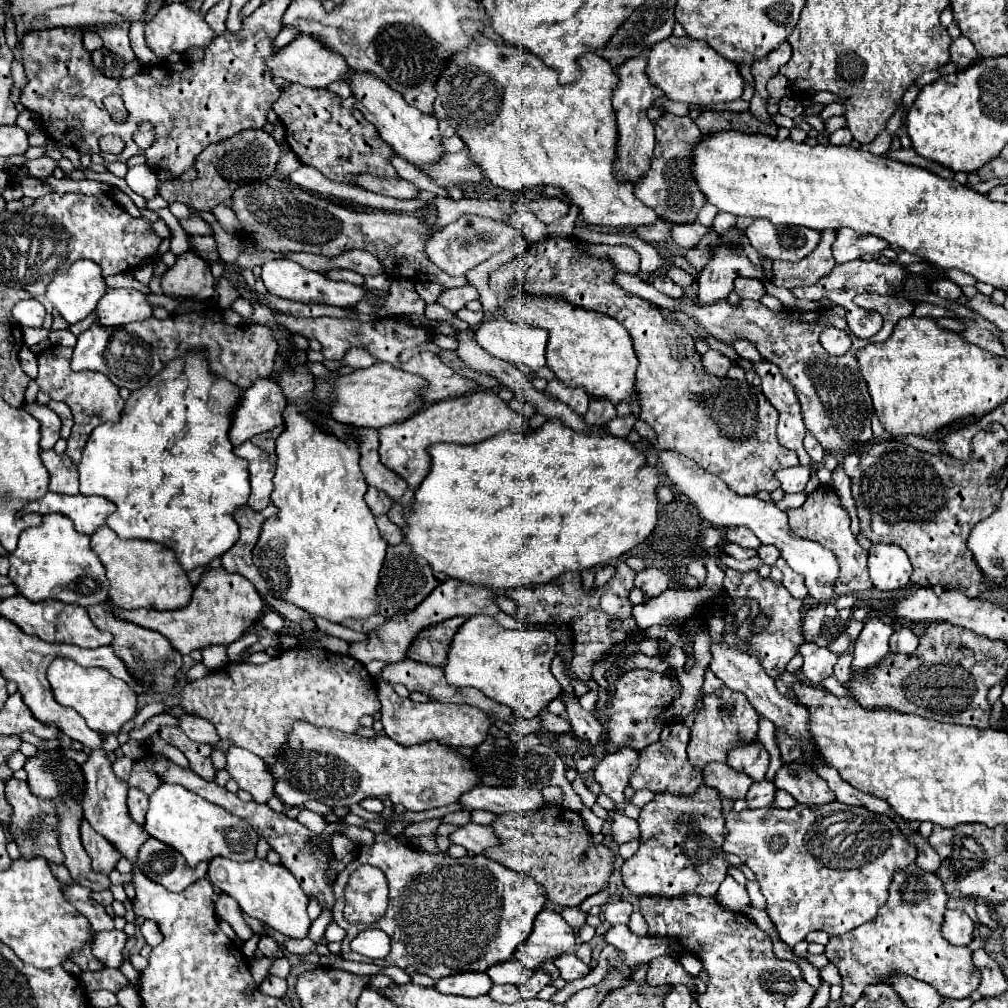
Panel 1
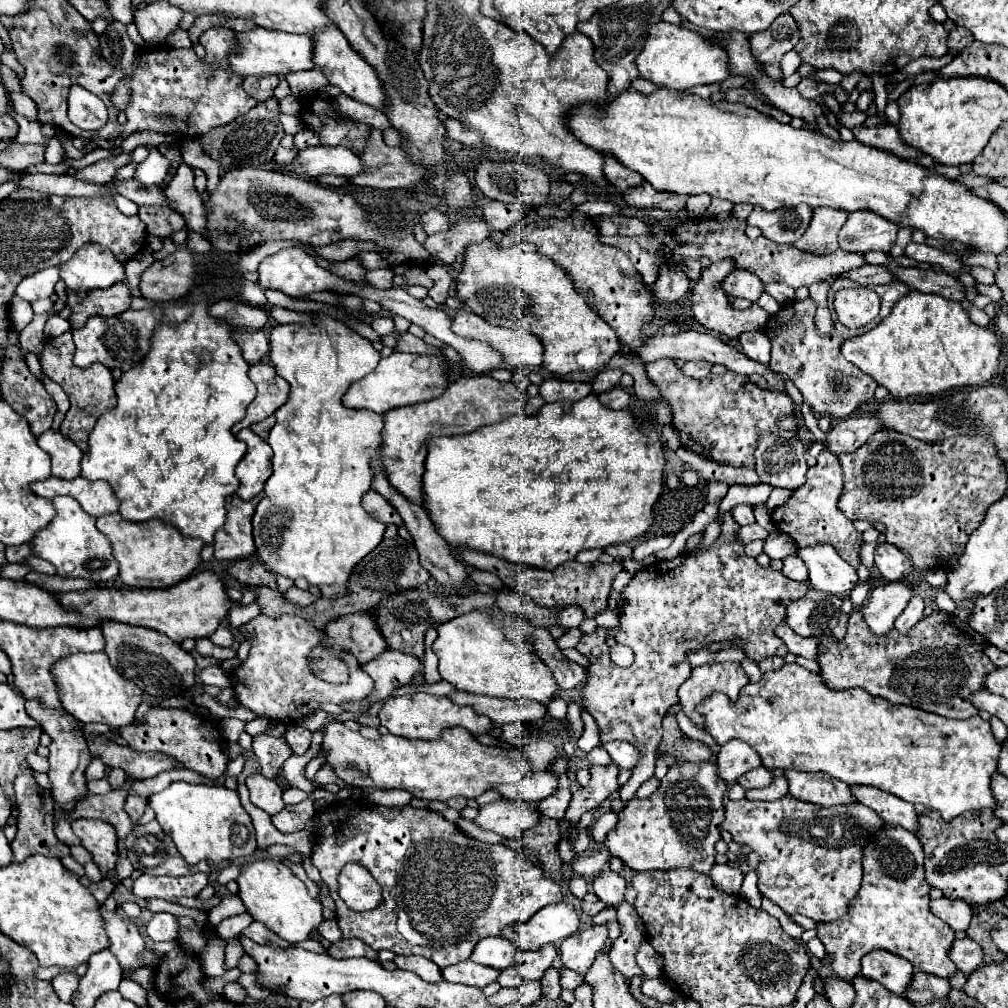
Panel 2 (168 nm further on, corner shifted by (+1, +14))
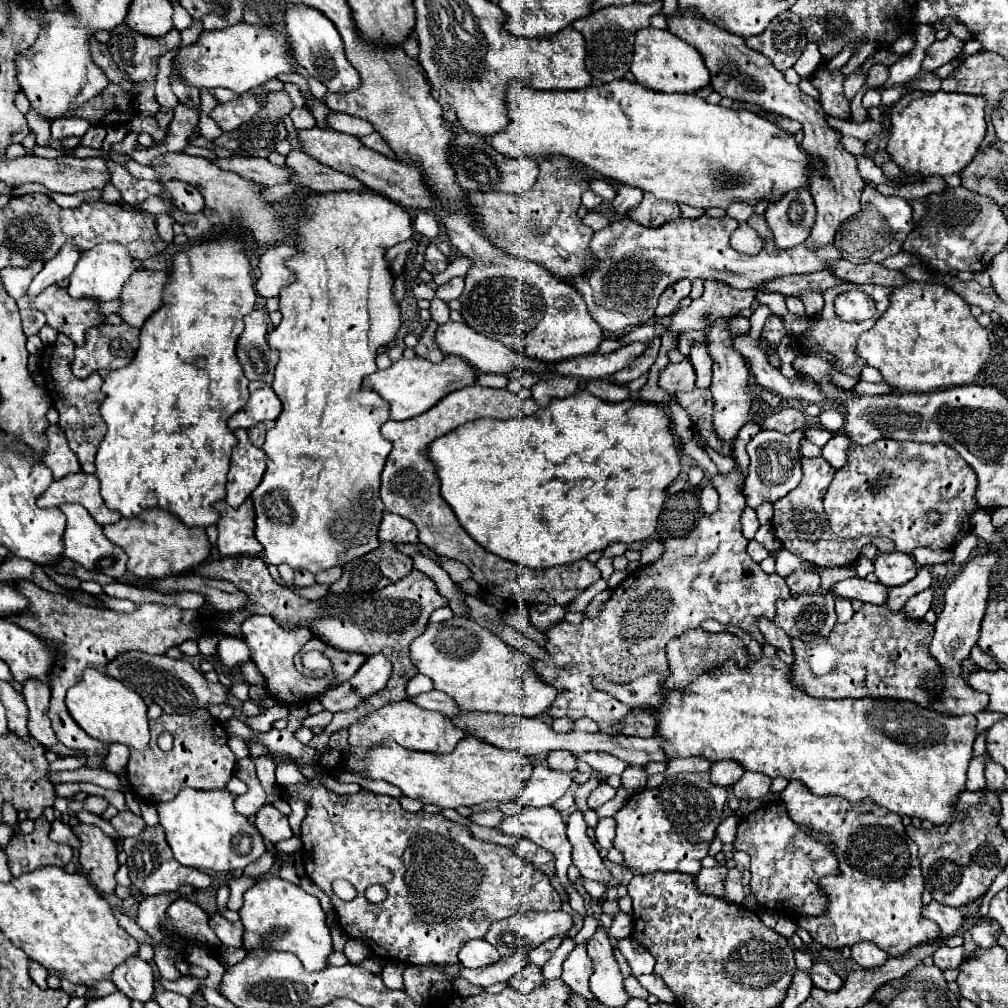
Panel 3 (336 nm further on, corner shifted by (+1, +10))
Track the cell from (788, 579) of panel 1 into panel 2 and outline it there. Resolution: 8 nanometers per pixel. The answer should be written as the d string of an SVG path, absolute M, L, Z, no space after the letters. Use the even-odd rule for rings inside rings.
M797 556L783 558L783 574L791 580L797 580L797 582L807 580L807 568L805 568L803 560L797 560Z

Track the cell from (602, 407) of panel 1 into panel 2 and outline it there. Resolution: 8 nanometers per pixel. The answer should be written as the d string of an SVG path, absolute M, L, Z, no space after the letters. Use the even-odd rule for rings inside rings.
M603 370L597 374L597 378L593 380L593 394L601 394L601 392L607 392L611 388L615 388L619 384L619 378L621 378L621 370Z

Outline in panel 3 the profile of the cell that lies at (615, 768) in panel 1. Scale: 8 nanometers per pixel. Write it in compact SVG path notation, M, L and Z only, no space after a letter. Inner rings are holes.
M601 782L601 784L591 792L587 804L589 804L591 810L595 810L595 808L603 806L605 802L609 802L613 796L615 796L615 788L611 788L607 782Z

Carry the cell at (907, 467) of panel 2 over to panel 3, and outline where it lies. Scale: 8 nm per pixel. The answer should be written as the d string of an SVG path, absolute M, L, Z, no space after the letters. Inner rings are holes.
M887 438L869 446L851 444L847 456L847 464L835 472L825 494L825 514L837 536L883 536L893 540L897 550L911 554L917 546L953 550L969 534L969 516L977 510L977 478L953 448ZM929 510L941 514L937 526L925 522Z

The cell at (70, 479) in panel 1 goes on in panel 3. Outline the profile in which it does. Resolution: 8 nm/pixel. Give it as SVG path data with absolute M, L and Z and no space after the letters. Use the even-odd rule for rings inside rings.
M49 426L47 428L47 438L49 438L49 446L45 450L45 464L47 468L53 472L53 478L59 480L67 474L79 472L79 460L77 456L71 452L65 434L61 432L59 426Z

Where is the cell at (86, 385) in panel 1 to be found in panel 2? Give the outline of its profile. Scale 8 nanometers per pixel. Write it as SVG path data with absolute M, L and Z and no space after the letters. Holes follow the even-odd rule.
M69 330L61 336L57 336L57 342L55 340L49 340L41 352L41 366L43 366L43 372L53 380L57 382L69 396L71 400L71 408L69 412L65 414L65 420L61 424L61 432L65 432L65 436L69 440L73 440L83 452L87 448L87 438L97 422L97 416L107 412L109 408L115 406L115 390L113 390L113 374L111 370L105 366L105 364L91 364L89 368L77 368L73 364L73 356L75 354L75 344L73 342L72 331Z

